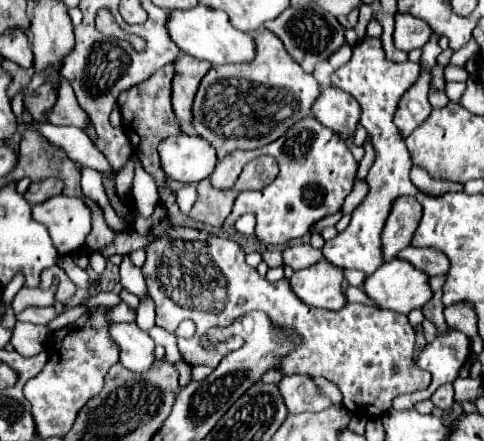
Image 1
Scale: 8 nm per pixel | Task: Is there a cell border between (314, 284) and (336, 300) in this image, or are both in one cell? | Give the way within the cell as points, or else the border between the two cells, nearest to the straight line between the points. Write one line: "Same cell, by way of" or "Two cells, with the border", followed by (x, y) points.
Same cell, by way of (318, 290), (331, 293)

